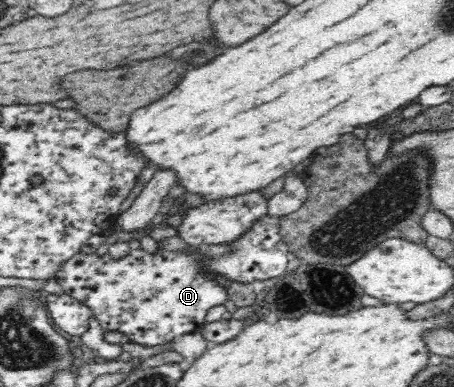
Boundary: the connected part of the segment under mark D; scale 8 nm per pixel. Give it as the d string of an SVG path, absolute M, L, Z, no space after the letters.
M265 214L231 243L207 244L200 245L199 248L175 251L157 248L155 253L149 253L145 249L130 250L121 259L115 259L108 253L103 257L97 256L96 253L79 252L61 264L54 280L67 294L92 311L104 331L121 332L132 342L143 346L159 346L171 342L175 336L201 332L210 309L221 307L231 299L229 288L226 286L228 283L251 284L255 280L271 280L284 276L287 273L290 251L279 229L280 217Z

